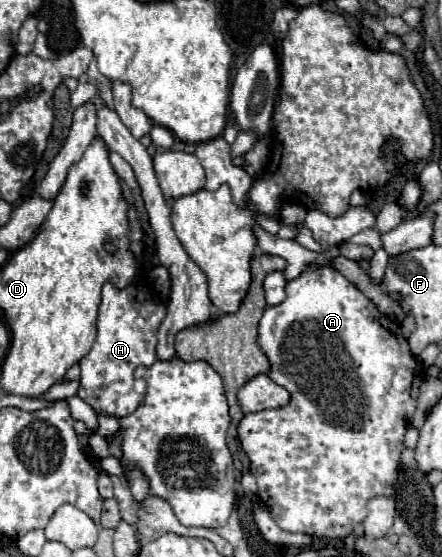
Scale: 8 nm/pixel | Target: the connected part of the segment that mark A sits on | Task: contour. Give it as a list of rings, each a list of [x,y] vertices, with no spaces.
[[[316,268],[310,272],[302,272],[298,278],[290,280],[286,284],[286,300],[278,306],[270,306],[264,310],[260,324],[258,324],[258,346],[270,360],[270,372],[268,376],[286,388],[290,392],[290,402],[276,410],[256,412],[242,418],[238,426],[238,436],[242,442],[242,448],[246,450],[250,458],[250,472],[254,474],[258,482],[258,496],[268,508],[272,520],[284,530],[284,532],[304,532],[320,538],[340,538],[344,540],[352,530],[366,518],[366,504],[374,496],[392,496],[394,484],[398,480],[398,468],[400,468],[400,454],[402,454],[402,442],[408,428],[408,420],[416,410],[418,392],[424,380],[422,370],[418,368],[418,362],[414,354],[410,352],[408,340],[404,338],[400,330],[400,322],[390,320],[390,316],[382,316],[378,312],[376,304],[366,298],[350,280],[346,280],[338,270],[334,268]]]

